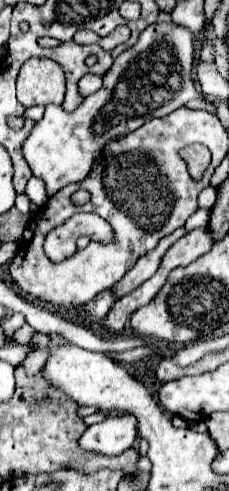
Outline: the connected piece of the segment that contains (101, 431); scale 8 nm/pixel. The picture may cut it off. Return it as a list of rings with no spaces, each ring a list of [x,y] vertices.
[[[117,414],[105,418],[99,424],[89,426],[79,438],[79,446],[89,452],[117,456],[131,448],[135,438],[137,438],[135,418],[129,414]]]

